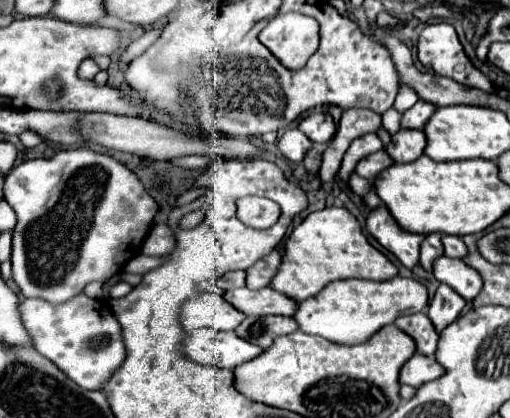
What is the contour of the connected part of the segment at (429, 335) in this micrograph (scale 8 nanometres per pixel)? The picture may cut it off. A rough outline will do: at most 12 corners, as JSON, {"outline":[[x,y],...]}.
{"outline":[[426,312],[400,316],[394,324],[416,340],[416,354],[432,356],[436,334]]}

